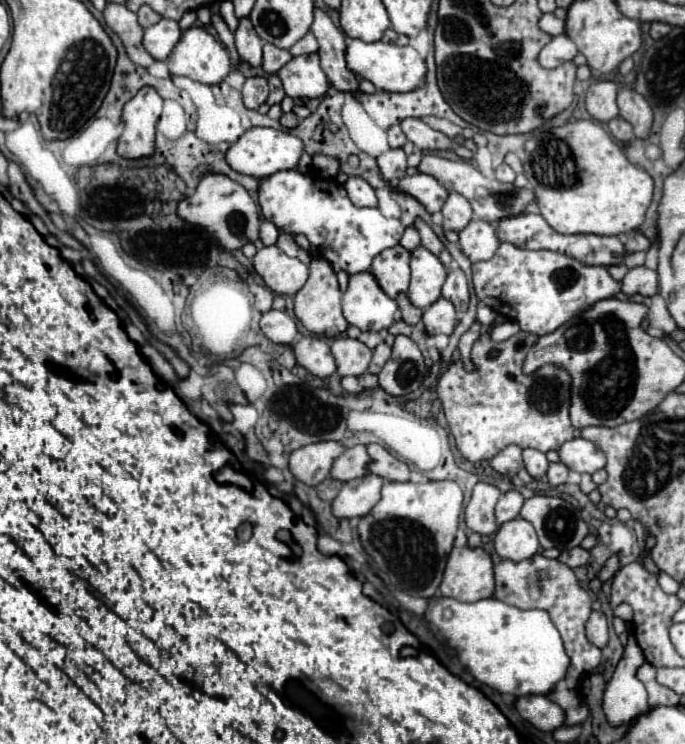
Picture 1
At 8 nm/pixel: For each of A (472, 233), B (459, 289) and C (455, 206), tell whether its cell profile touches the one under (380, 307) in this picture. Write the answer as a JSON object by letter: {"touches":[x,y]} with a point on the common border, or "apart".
{"A":"apart","B":"apart","C":"apart"}

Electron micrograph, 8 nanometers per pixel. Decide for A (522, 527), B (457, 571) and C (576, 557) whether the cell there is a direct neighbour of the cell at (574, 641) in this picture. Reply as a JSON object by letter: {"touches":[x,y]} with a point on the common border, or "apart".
{"A":{"touches":[518,561]},"B":{"touches":[493,577]},"C":{"touches":[565,564]}}

